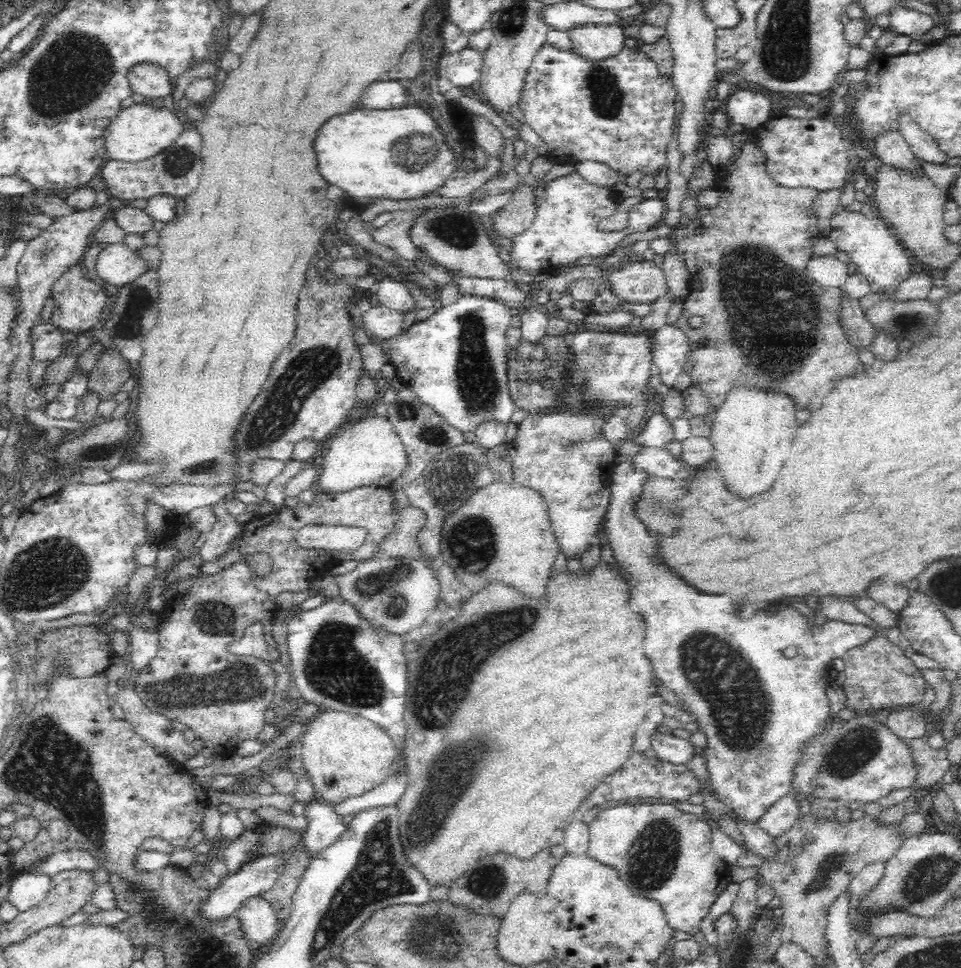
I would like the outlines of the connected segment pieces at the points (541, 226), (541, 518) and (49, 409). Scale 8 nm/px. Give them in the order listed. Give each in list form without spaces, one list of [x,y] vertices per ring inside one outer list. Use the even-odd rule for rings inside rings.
[[[576,171],[550,181],[547,197],[546,206],[537,211],[532,228],[510,238],[510,254],[504,255],[510,267],[538,274],[546,268],[561,268],[576,263],[580,258],[603,258],[629,234],[651,230],[664,221],[664,199],[646,199],[629,209],[625,229],[610,232],[598,230],[599,222],[612,216],[623,200],[613,188],[591,184]]]
[[[495,479],[476,489],[460,508],[443,518],[440,536],[439,554],[470,592],[488,580],[500,580],[529,597],[544,594],[559,546],[544,495],[514,480],[506,483]]]
[[[76,368],[74,374],[62,384],[58,396],[53,401],[46,401],[43,407],[46,416],[56,420],[74,420],[80,399],[87,393],[87,384],[88,379]]]

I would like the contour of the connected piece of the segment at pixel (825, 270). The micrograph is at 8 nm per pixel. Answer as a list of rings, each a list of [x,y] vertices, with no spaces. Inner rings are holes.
[[[833,255],[813,256],[807,264],[810,278],[824,289],[845,286],[848,280],[848,266]]]

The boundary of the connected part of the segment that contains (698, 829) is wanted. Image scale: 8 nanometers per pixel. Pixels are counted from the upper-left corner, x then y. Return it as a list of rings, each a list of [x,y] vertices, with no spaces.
[[[626,803],[600,810],[587,827],[589,847],[586,855],[591,860],[615,868],[620,880],[635,895],[660,901],[674,930],[682,930],[692,936],[700,932],[702,918],[710,912],[712,904],[731,882],[730,866],[712,849],[710,818],[699,819],[695,814],[682,812],[672,804]]]

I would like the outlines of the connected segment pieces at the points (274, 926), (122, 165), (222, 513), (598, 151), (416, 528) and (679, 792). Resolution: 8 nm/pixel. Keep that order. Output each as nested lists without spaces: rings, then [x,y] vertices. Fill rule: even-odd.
[[[259,896],[248,898],[236,915],[251,948],[268,946],[280,932],[274,909]]]
[[[196,129],[183,130],[174,144],[170,144],[160,154],[150,156],[148,160],[123,162],[107,159],[99,172],[108,197],[128,202],[128,200],[148,200],[158,194],[168,194],[178,200],[190,196],[196,190],[202,172],[202,154],[200,154],[202,142],[200,140],[202,138],[198,136]]]
[[[224,497],[208,506],[215,521],[211,532],[199,550],[202,563],[224,556],[234,546],[234,542],[238,541],[237,538],[240,538],[242,526],[236,523],[234,516],[225,509],[228,498]]]
[[[546,41],[533,56],[521,86],[518,106],[522,109],[522,121],[548,144],[548,156],[553,164],[575,165],[584,160],[594,160],[608,164],[612,170],[622,175],[632,172],[653,174],[667,166],[667,148],[673,136],[676,116],[677,90],[672,79],[660,73],[656,61],[639,47],[622,47],[614,56],[600,60],[590,60],[576,51],[558,50]]]
[[[410,503],[408,506],[404,506],[404,508],[396,510],[396,512],[398,521],[395,524],[394,530],[383,540],[379,550],[382,550],[387,557],[422,558],[423,554],[418,544],[418,534],[420,534],[420,530],[426,524],[426,513],[424,513],[422,508],[418,508],[418,506],[411,505]]]
[[[633,752],[626,764],[607,776],[592,790],[587,801],[592,806],[618,802],[618,800],[632,800],[632,798],[668,798],[668,800],[687,801],[692,794],[700,793],[700,788],[701,783],[688,766],[670,764],[657,757],[648,758],[642,753]]]

